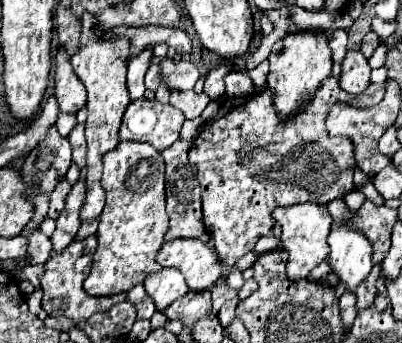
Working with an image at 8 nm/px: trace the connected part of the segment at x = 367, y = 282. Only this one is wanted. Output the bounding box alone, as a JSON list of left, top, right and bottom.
[357,264,379,310]

